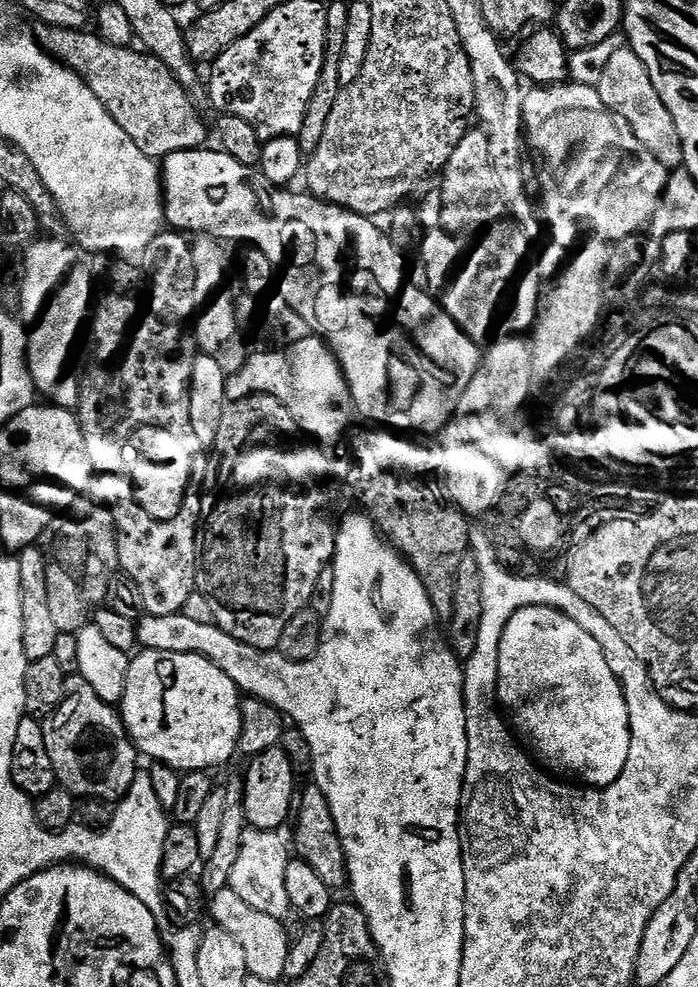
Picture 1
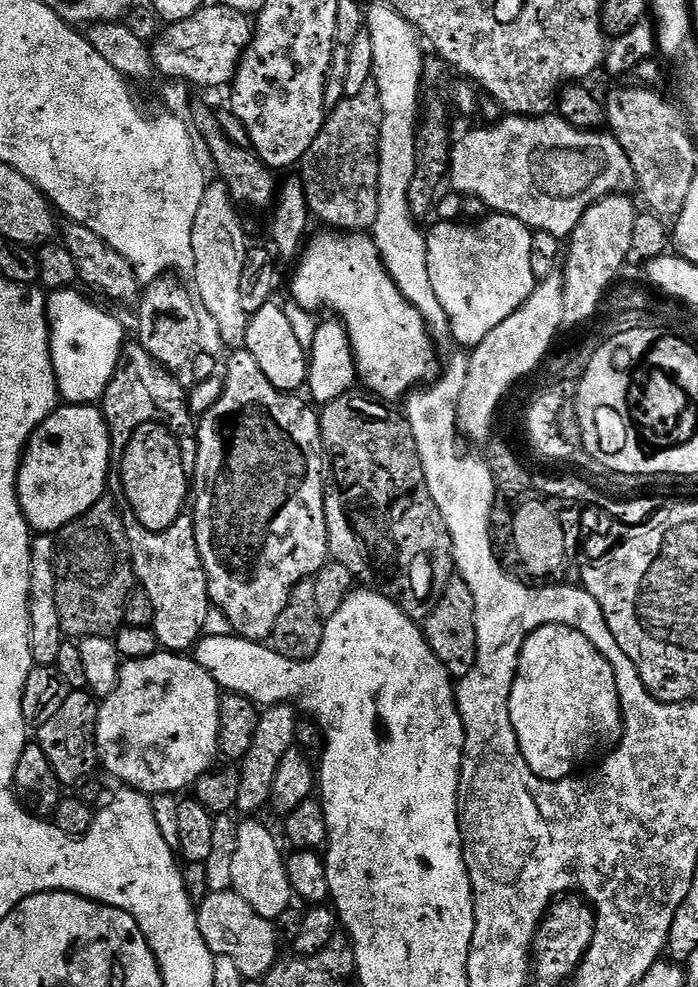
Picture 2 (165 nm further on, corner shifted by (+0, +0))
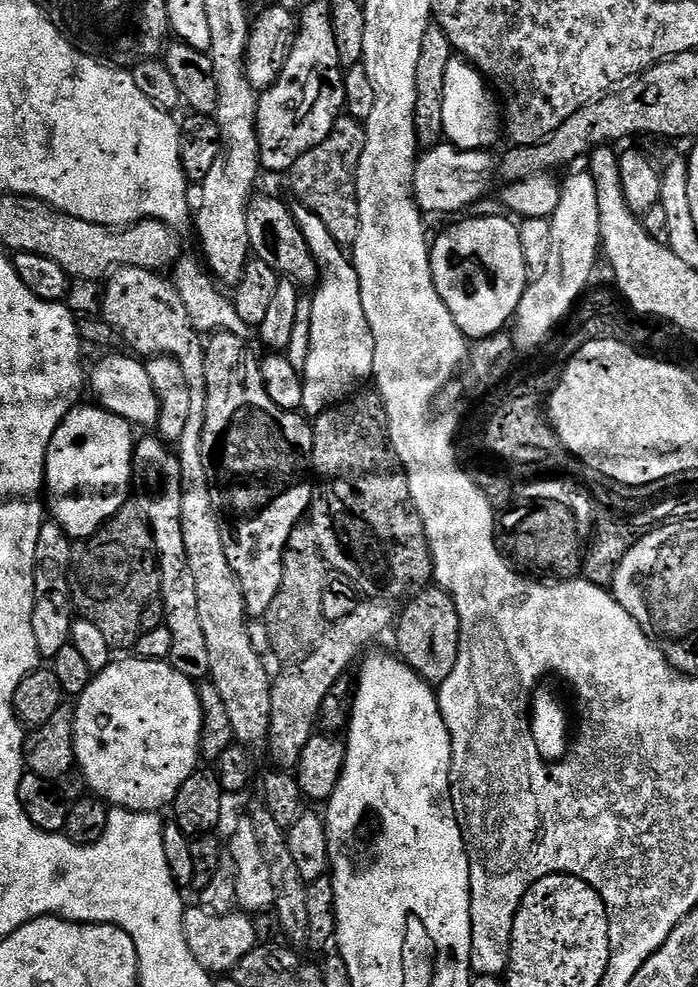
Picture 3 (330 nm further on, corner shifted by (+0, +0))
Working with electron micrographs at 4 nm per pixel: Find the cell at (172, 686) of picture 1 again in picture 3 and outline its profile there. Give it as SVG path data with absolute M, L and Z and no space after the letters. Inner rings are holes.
M113 659L92 677L92 684L74 704L74 750L79 770L99 799L132 812L159 813L175 801L178 790L201 763L204 711L197 685L163 660Z

